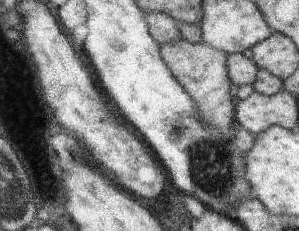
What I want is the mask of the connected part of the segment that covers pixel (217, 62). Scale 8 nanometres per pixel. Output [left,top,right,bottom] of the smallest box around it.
[163,38,233,131]

